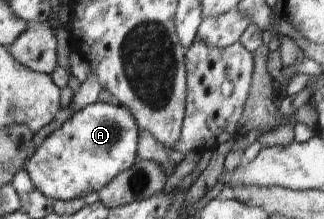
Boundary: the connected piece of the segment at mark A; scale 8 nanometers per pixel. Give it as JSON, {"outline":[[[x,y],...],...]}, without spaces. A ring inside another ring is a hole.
{"outline":[[[94,102],[80,111],[74,112],[59,129],[47,136],[33,151],[27,162],[28,177],[37,190],[51,201],[75,200],[89,193],[98,193],[121,171],[130,169],[138,157],[139,128],[133,113],[123,105]]]}

